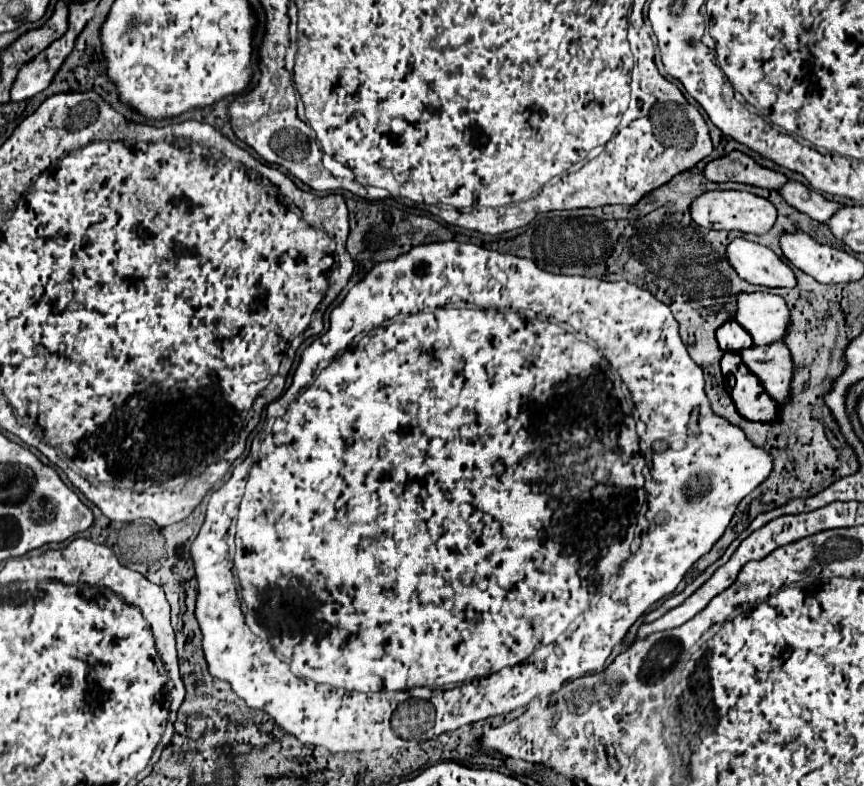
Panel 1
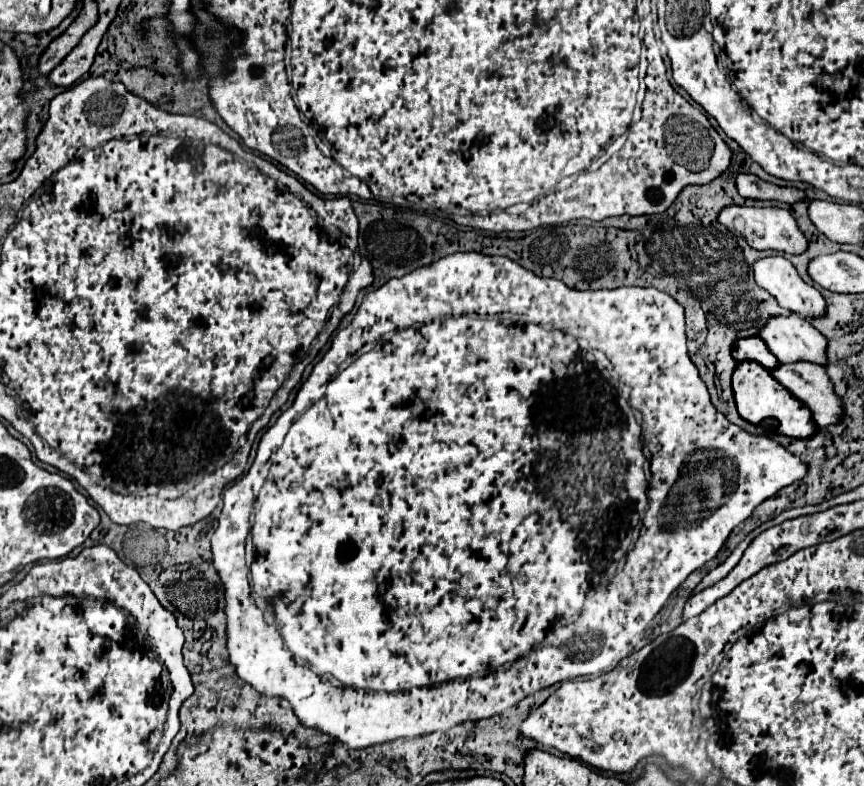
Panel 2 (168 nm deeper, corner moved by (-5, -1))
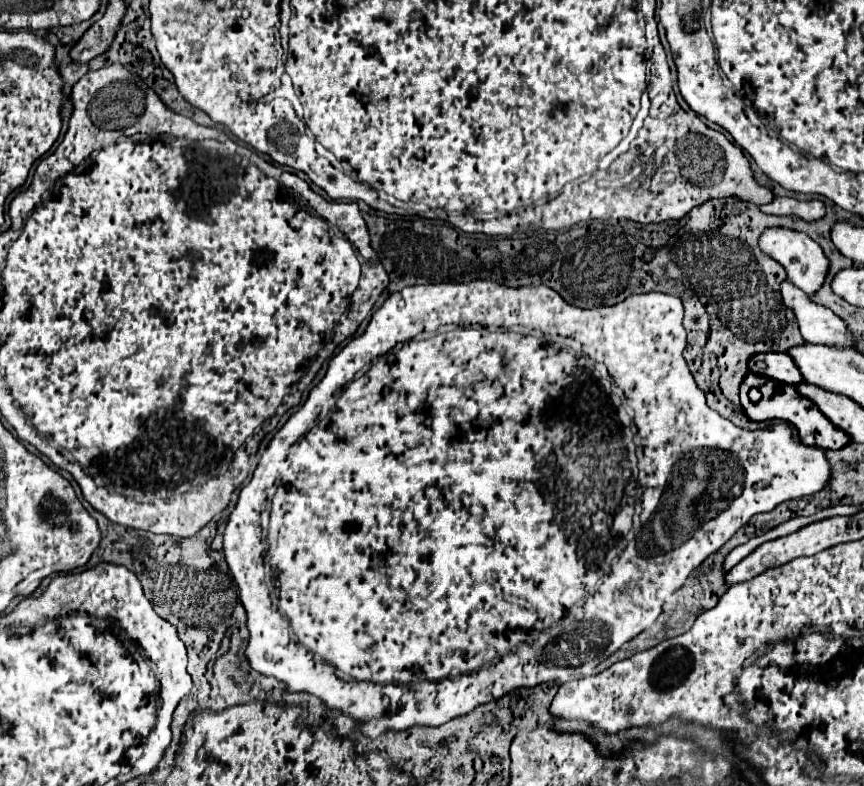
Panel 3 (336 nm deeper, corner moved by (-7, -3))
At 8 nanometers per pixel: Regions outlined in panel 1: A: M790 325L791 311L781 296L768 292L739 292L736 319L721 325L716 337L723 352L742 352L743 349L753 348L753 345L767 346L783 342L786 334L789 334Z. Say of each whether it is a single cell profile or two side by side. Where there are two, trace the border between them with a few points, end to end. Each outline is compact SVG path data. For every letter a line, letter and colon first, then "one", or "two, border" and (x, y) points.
A: two, border (735, 319), (750, 335), (753, 344)

